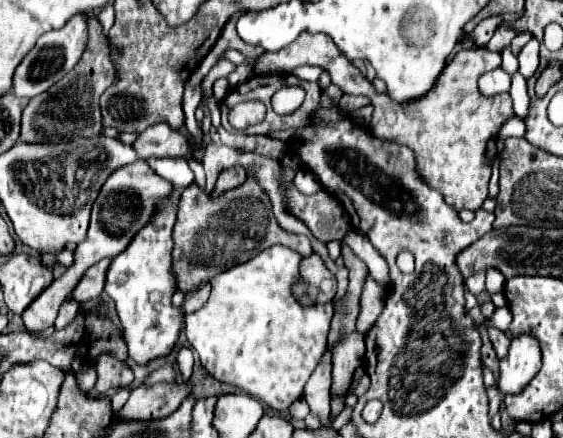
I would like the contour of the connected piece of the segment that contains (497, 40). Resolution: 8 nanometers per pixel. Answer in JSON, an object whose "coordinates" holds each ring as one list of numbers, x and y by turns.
{"coordinates":[[498,28,498,30,494,32,494,36,490,38,490,42,488,42,488,48,490,48,490,50,496,50,496,52,502,52,516,34,518,34,518,32,514,32,514,30,510,30,510,28,506,28,506,30,504,30,504,28]]}

